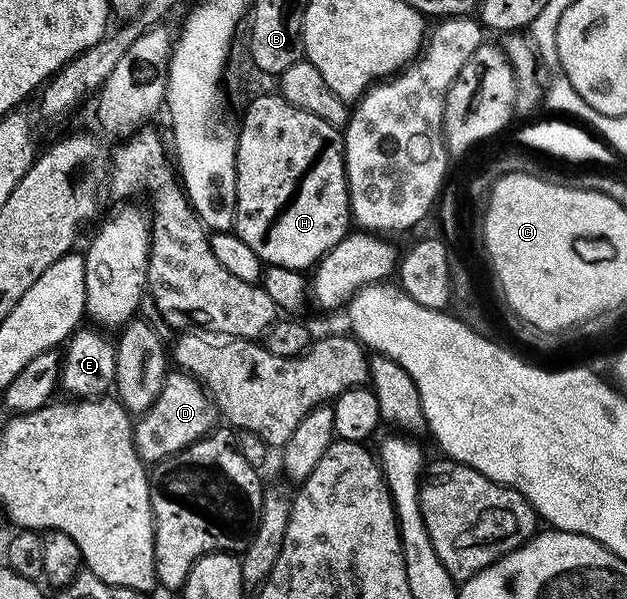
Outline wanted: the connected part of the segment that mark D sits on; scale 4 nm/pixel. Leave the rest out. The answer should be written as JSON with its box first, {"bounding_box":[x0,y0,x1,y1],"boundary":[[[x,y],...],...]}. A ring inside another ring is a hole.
{"bounding_box":[133,372,219,463],"boundary":[[[166,372],[165,382],[159,391],[159,399],[145,413],[136,418],[133,426],[133,445],[138,456],[146,463],[162,461],[175,453],[182,453],[188,445],[194,445],[214,432],[219,413],[205,386],[188,373]]]}

